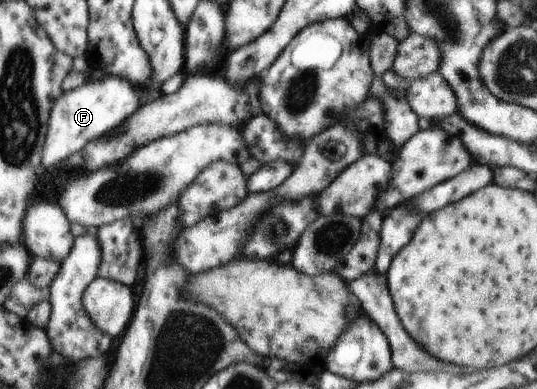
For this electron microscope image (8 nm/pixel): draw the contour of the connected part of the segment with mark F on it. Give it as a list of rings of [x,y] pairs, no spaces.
[[[107,74],[100,81],[86,80],[80,87],[65,91],[50,116],[48,135],[43,146],[43,164],[47,168],[59,166],[76,152],[83,151],[89,143],[117,128],[141,106],[138,94],[128,81]]]

